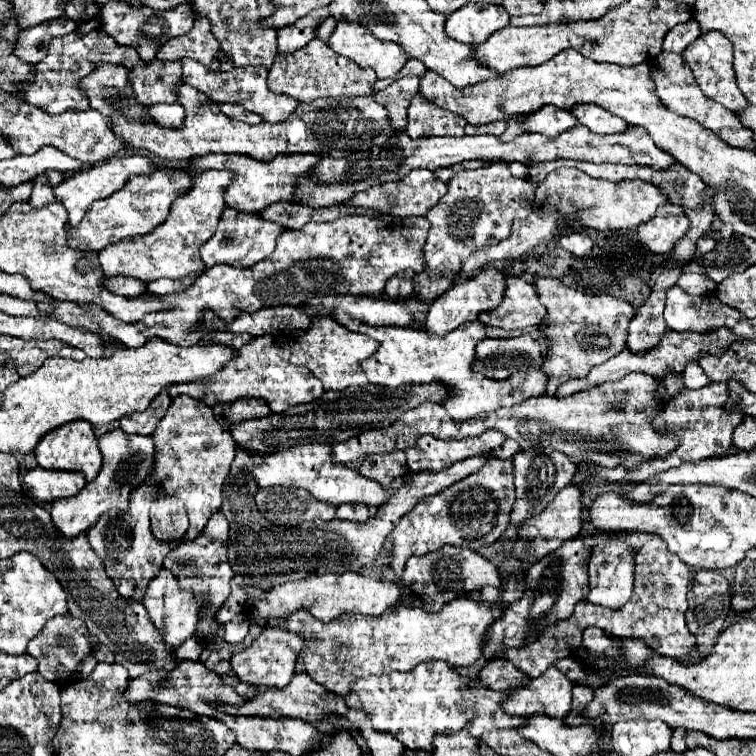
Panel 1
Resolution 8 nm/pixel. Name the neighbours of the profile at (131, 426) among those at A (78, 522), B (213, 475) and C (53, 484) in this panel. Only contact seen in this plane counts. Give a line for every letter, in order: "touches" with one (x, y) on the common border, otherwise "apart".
A: touches (132, 433)
B: touches (162, 417)
C: apart

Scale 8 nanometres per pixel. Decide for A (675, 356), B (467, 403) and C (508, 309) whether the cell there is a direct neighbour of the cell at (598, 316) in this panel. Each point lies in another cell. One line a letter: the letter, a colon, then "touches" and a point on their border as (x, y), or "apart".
A: touches (589, 370)
B: touches (548, 379)
C: touches (541, 303)

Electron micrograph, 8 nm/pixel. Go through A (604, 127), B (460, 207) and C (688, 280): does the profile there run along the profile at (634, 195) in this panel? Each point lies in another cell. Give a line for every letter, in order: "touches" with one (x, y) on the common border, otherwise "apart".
A: apart
B: touches (533, 196)
C: apart

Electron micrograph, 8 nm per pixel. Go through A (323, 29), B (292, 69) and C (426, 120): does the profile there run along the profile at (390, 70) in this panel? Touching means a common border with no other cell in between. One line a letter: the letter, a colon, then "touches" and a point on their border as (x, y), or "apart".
A: touches (332, 31)
B: touches (352, 60)
C: apart

